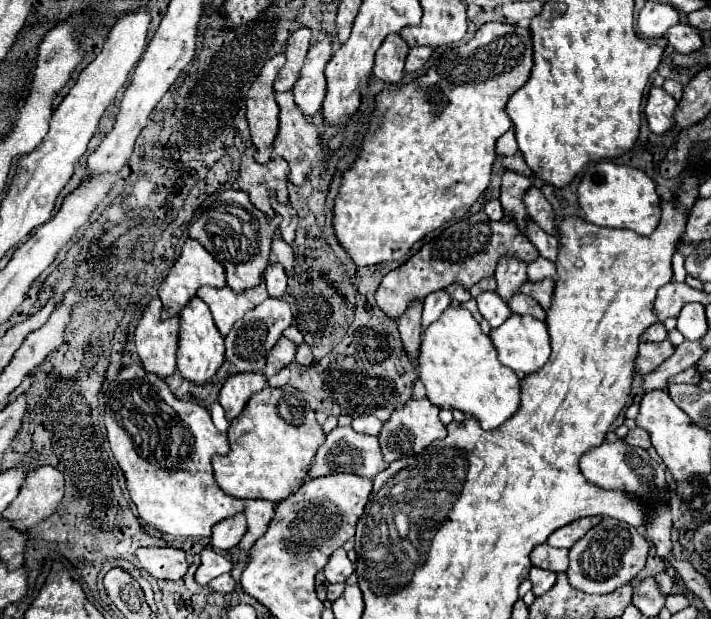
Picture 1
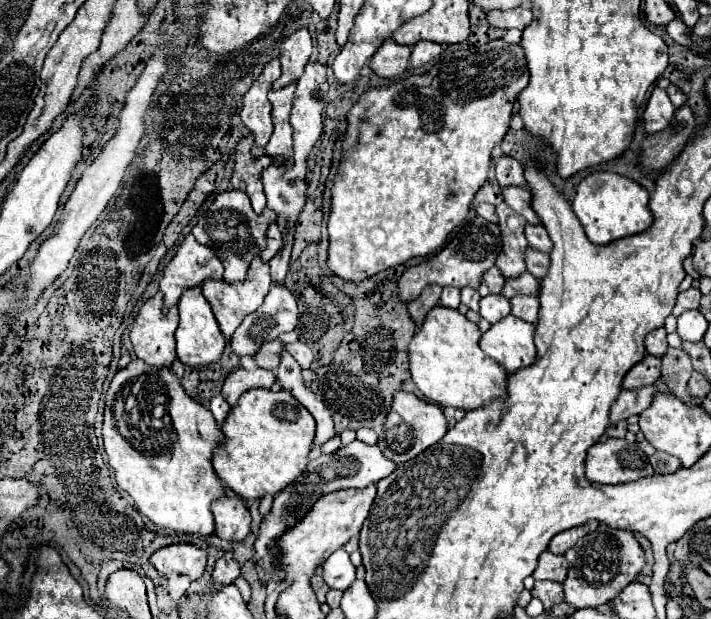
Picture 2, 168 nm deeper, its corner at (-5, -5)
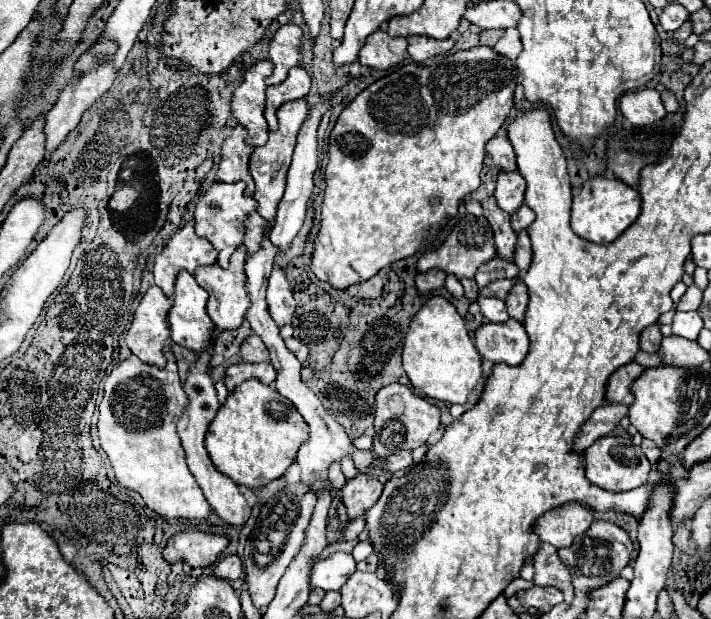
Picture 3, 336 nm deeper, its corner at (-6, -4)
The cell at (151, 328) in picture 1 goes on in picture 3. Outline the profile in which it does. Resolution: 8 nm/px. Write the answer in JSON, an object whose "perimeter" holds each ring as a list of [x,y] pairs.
{"perimeter":[[[150,287],[134,311],[132,325],[126,333],[126,345],[130,351],[148,365],[164,367],[164,349],[170,347],[168,311],[172,309],[172,297],[166,297],[160,287]]]}

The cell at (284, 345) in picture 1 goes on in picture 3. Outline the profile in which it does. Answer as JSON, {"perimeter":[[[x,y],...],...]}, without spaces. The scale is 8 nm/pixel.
{"perimeter":[[[250,335],[240,349],[240,355],[244,357],[244,361],[250,363],[262,363],[262,361],[270,361],[268,349],[264,347],[264,341],[258,335]]]}

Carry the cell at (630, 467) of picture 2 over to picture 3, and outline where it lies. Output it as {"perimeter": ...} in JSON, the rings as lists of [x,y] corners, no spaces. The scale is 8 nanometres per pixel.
{"perimeter":[[[610,435],[602,437],[584,451],[584,459],[586,459],[586,479],[590,483],[594,483],[606,491],[614,491],[614,493],[630,491],[630,489],[644,485],[648,481],[648,473],[652,469],[644,451],[640,447],[636,447],[630,437],[610,437]]]}

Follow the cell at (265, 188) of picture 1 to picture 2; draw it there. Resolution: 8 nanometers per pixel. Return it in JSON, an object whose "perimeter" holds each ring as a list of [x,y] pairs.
{"perimeter":[[[247,134],[243,136],[237,146],[235,146],[235,166],[233,166],[233,174],[231,174],[231,184],[235,188],[239,188],[241,184],[245,184],[245,192],[253,204],[255,212],[263,212],[265,208],[265,194],[263,194],[263,186],[261,186],[261,170],[267,168],[271,164],[269,156],[259,156],[257,160],[251,156],[251,146],[253,146],[253,136]]]}

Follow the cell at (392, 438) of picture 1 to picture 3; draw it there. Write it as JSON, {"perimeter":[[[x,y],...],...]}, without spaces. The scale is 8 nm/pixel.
{"perimeter":[[[392,383],[376,393],[376,413],[374,413],[374,451],[380,457],[388,457],[400,449],[418,449],[428,437],[440,427],[440,409],[428,399],[414,395],[406,385]]]}

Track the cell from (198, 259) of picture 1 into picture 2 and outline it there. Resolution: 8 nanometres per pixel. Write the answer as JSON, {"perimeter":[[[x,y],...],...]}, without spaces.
{"perimeter":[[[187,234],[159,278],[159,288],[165,294],[165,306],[175,306],[185,288],[201,286],[205,278],[223,278],[223,264],[211,248],[199,244],[193,234]]]}

